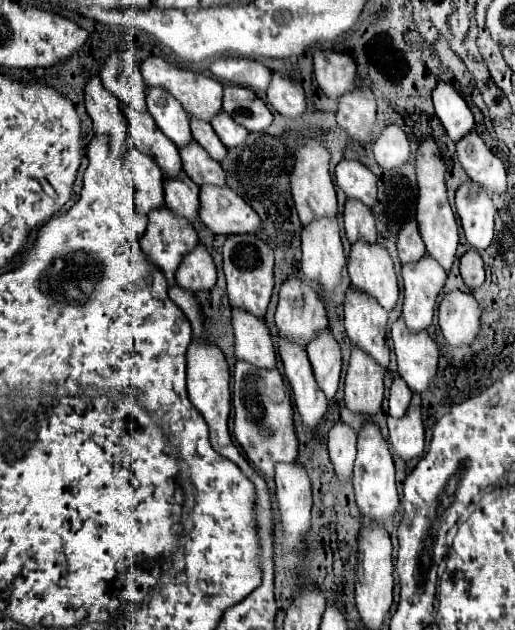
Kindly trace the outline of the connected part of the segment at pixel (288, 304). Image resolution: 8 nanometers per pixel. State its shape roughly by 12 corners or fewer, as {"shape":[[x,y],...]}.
{"shape":[[288,278],[276,308],[278,336],[302,348],[328,328],[318,294]]}

